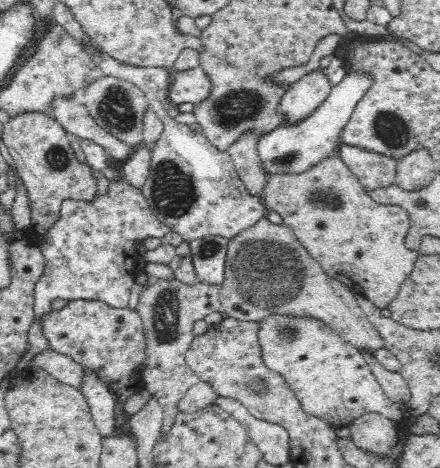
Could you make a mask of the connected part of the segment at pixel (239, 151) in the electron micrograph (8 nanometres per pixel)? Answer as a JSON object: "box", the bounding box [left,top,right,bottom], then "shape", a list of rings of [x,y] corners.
{"box":[228,132,269,195],"shape":[[[245,132],[228,150],[238,177],[253,195],[262,192],[269,177],[257,150],[258,138],[254,132]]]}

